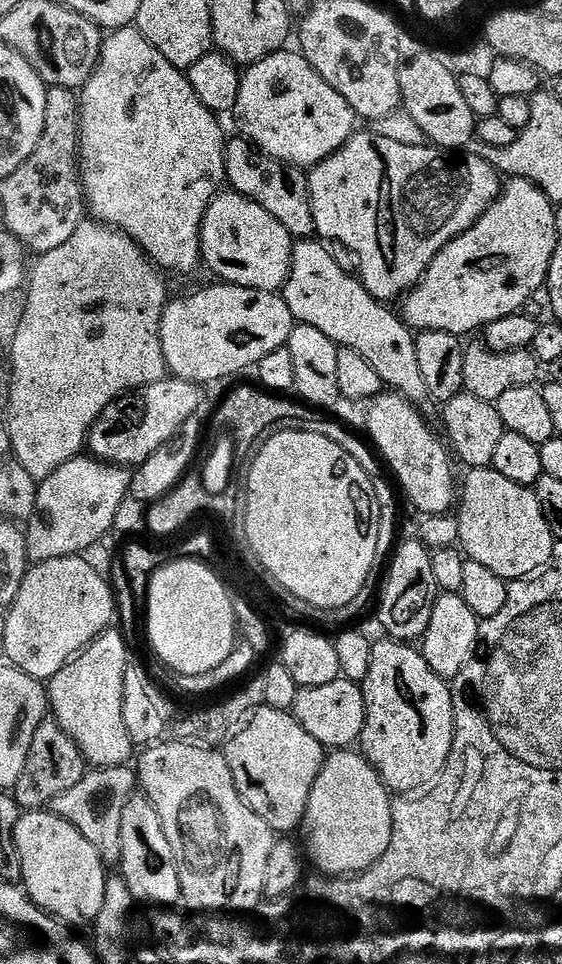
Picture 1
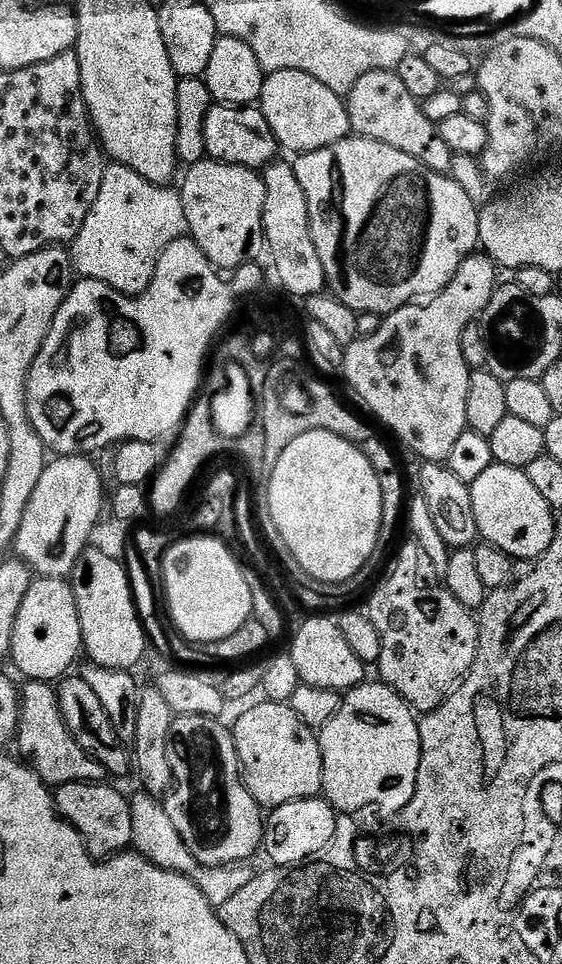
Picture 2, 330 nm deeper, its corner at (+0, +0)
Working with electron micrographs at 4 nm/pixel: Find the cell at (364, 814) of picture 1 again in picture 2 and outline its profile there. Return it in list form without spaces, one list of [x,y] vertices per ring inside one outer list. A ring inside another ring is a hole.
[[[365,682],[343,693],[338,714],[334,714],[334,718],[330,718],[330,722],[319,729],[324,783],[322,796],[340,814],[373,808],[380,816],[396,818],[410,798],[414,798],[420,765],[420,720],[414,709],[391,686],[383,682],[375,683]]]

